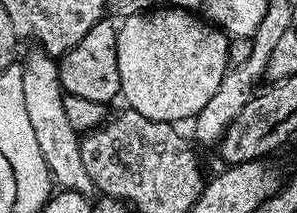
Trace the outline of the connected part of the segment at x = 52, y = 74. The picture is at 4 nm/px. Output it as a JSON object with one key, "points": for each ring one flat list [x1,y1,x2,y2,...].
{"points":[[30,49,26,60,21,60,22,88,24,92,24,109,28,112,28,122,36,133,36,142,40,144,40,153,44,153,44,161,48,161,50,178,59,188,75,191,90,197,95,194,92,177,88,177,88,169,84,169,84,157,80,157,82,144,79,132,72,129,68,116,64,113,64,99,58,59,41,49]]}

